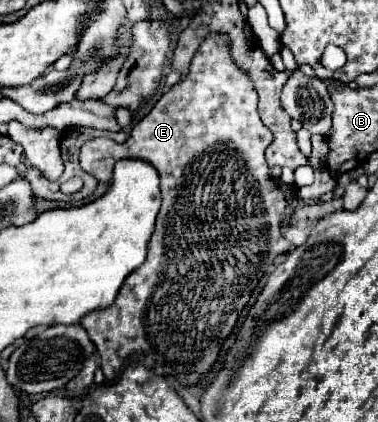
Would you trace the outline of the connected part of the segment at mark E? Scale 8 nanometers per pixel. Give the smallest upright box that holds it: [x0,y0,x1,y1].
[80,33,298,385]

